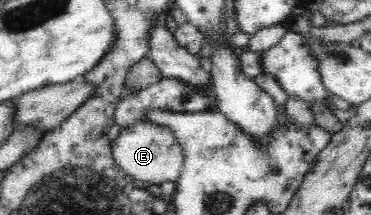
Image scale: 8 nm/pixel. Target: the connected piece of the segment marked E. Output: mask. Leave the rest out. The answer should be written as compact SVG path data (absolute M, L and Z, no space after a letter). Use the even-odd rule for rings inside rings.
M138 121L135 125L127 126L120 136L111 142L112 153L116 164L132 177L142 180L148 187L152 184L161 185L163 182L176 183L180 176L184 154L183 147L167 126Z

